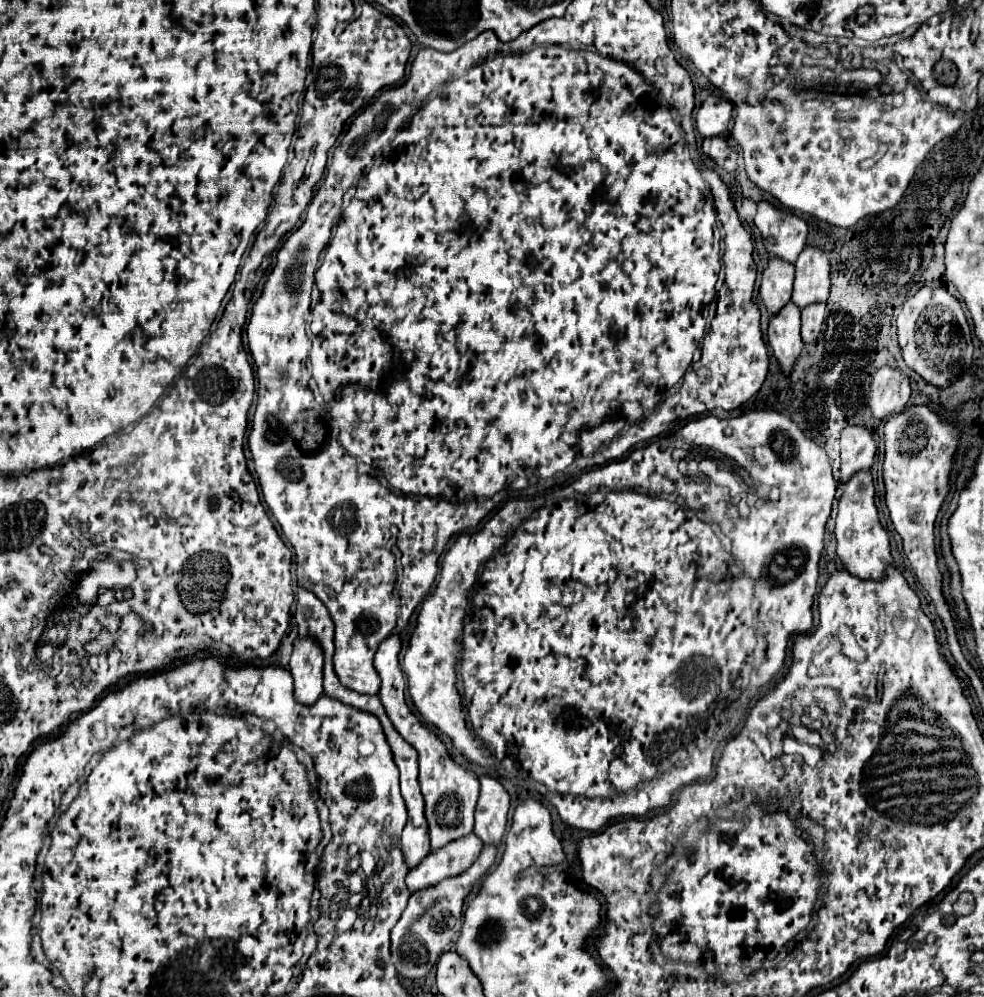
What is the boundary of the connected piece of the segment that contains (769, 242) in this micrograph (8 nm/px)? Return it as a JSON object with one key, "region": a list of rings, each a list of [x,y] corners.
{"region":[[[761,201],[757,203],[755,225],[763,235],[765,249],[773,257],[781,257],[789,263],[795,263],[799,253],[807,243],[807,223],[795,213],[789,215],[775,205]]]}

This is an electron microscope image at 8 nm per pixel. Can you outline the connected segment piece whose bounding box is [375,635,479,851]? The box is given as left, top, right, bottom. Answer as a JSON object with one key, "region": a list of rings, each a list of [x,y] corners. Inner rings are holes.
{"region":[[[391,635],[389,639],[381,641],[379,651],[375,655],[375,669],[381,677],[381,691],[379,697],[387,709],[389,719],[393,721],[395,729],[403,735],[405,741],[409,741],[417,753],[419,753],[419,783],[425,797],[425,817],[429,821],[429,837],[431,837],[431,849],[439,849],[447,845],[449,841],[455,841],[459,837],[465,837],[473,831],[473,811],[479,797],[479,779],[473,771],[463,769],[459,763],[455,763],[441,741],[439,735],[429,731],[409,709],[405,703],[405,677],[399,665],[399,651],[401,651],[401,637]]]}

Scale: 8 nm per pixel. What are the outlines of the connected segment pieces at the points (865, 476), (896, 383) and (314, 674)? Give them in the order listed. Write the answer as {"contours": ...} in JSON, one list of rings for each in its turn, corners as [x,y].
{"contours":[[[[871,471],[855,473],[845,485],[843,495],[839,499],[837,523],[835,523],[835,537],[837,537],[837,555],[843,561],[843,567],[859,577],[859,579],[881,579],[885,575],[887,565],[893,563],[889,537],[879,523],[877,507],[875,507],[875,489]]],[[[881,367],[871,383],[871,397],[869,405],[877,421],[883,421],[889,415],[895,415],[905,409],[911,397],[909,377],[903,375],[899,369]]],[[[297,637],[289,665],[295,679],[295,699],[303,705],[313,705],[323,693],[323,653],[317,641]]]]}

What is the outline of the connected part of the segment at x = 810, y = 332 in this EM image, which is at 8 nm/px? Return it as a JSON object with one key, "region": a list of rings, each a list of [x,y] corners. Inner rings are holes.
{"region":[[[825,303],[809,305],[809,309],[801,309],[801,337],[803,343],[811,343],[817,339],[821,325],[825,319]]]}

